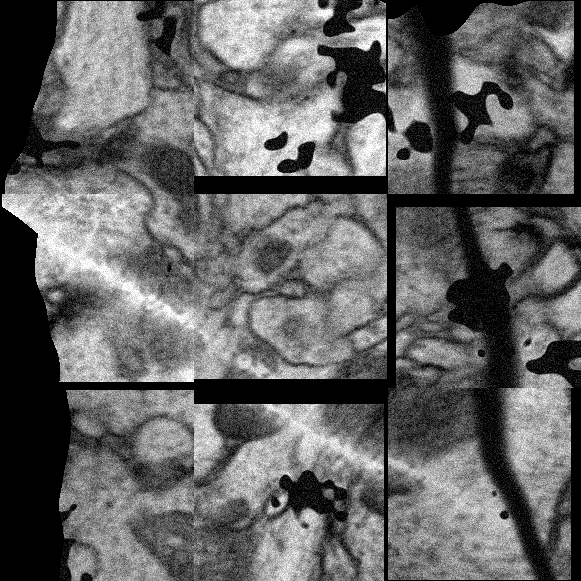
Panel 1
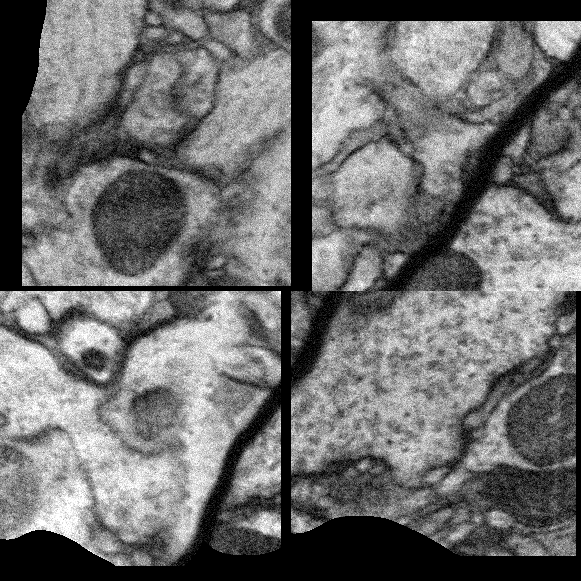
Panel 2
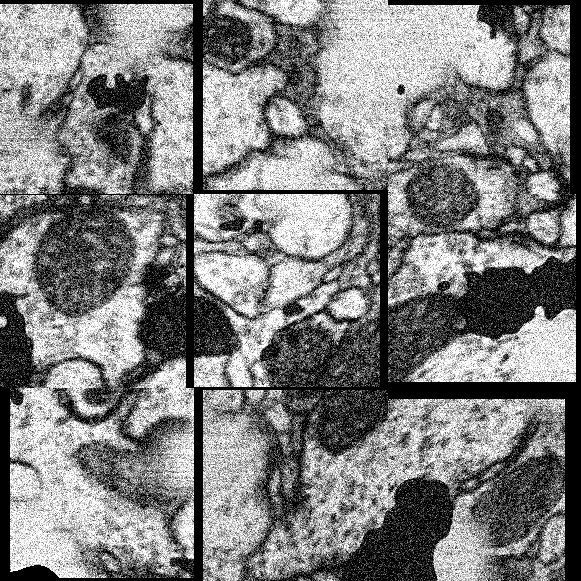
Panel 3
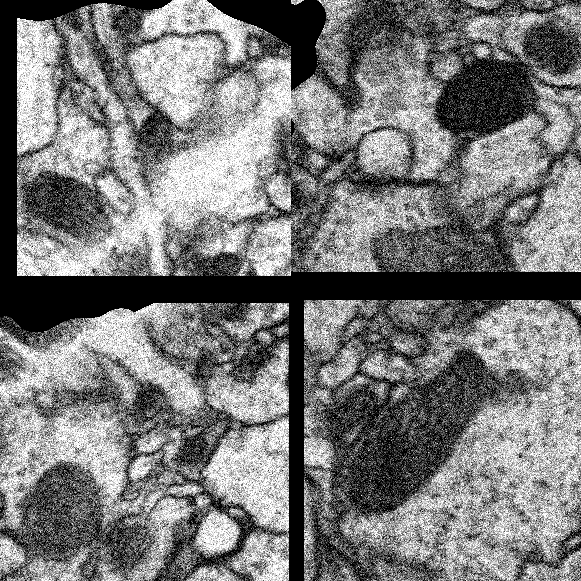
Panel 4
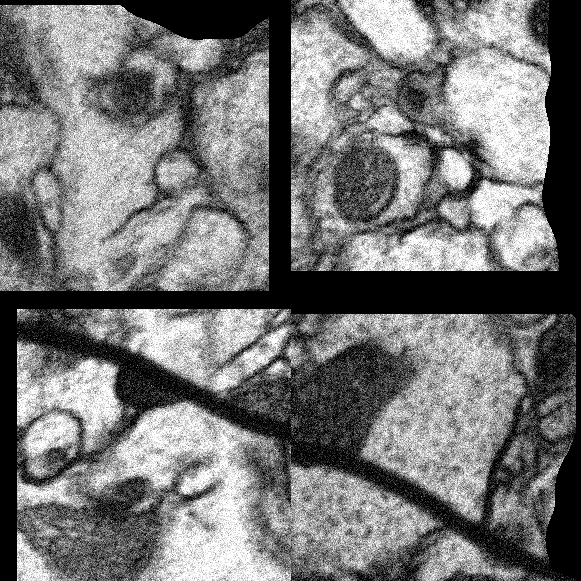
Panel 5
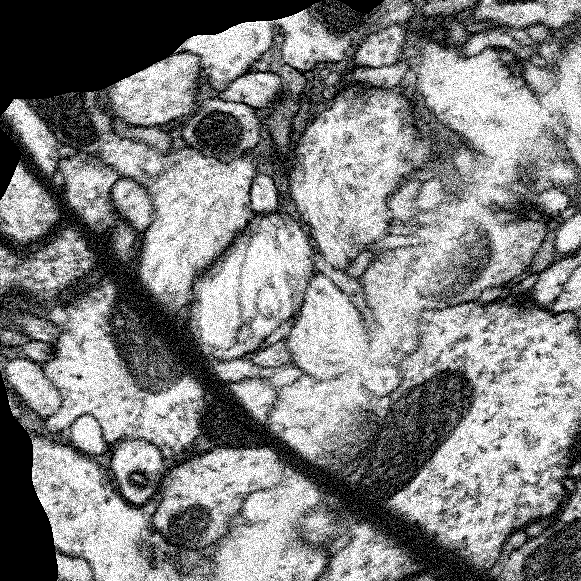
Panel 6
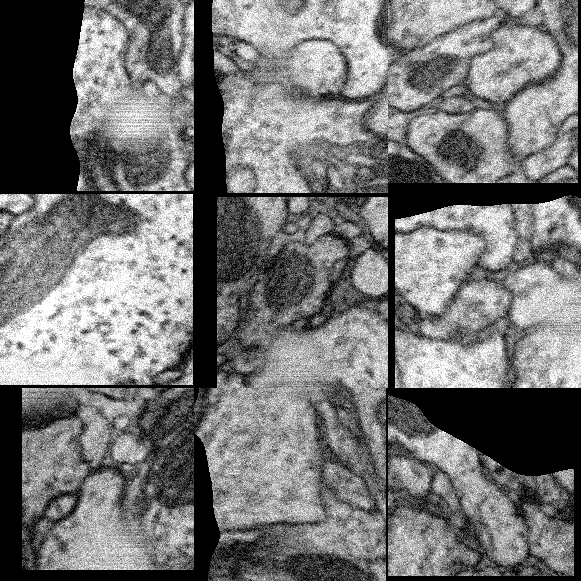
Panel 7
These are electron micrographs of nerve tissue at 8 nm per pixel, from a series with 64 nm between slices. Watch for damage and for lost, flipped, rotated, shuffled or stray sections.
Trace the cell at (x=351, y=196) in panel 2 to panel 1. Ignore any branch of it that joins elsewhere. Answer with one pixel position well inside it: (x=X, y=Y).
(x=349, y=252)

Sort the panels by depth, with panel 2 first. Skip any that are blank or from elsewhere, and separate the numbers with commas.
2, 6, 3, 5, 1, 7, 4

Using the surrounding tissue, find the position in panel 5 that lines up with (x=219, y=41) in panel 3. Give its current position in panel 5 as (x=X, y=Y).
(x=124, y=96)

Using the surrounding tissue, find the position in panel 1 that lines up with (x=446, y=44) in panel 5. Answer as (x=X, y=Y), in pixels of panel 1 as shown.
(x=548, y=125)

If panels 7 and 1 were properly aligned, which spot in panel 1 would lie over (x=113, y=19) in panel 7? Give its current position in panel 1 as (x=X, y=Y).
(x=140, y=188)

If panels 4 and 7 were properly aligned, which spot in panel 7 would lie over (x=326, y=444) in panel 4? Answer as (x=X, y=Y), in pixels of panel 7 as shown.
(x=146, y=442)

